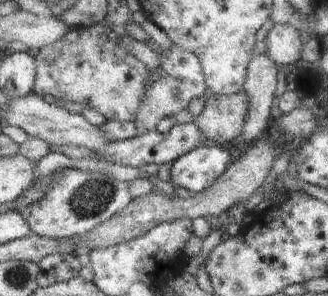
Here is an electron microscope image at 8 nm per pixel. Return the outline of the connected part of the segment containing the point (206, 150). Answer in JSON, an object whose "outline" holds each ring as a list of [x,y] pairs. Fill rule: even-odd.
{"outline":[[[206,141],[171,164],[170,181],[174,186],[200,193],[226,172],[229,162],[231,156],[225,148]]]}

